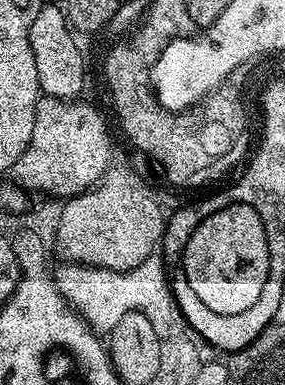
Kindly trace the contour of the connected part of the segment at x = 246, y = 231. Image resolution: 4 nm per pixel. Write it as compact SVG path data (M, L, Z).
M239 202L207 216L207 220L203 220L199 228L195 228L191 240L187 240L183 255L183 273L187 284L191 284L191 289L199 295L199 300L203 300L212 311L239 313L251 307L258 299L268 274L267 236L263 232L263 220L259 212Z

